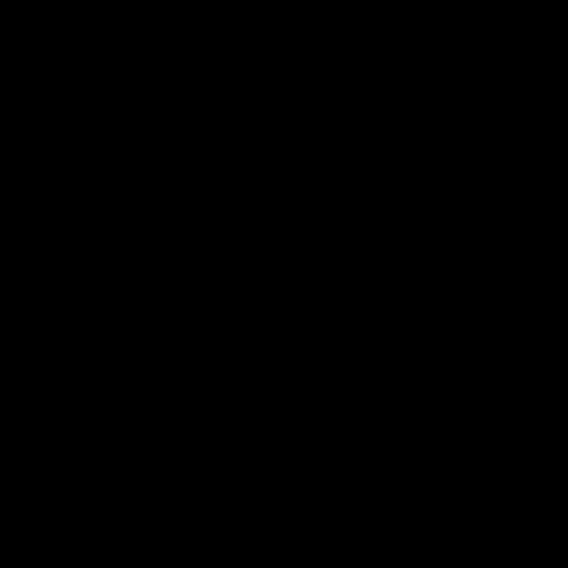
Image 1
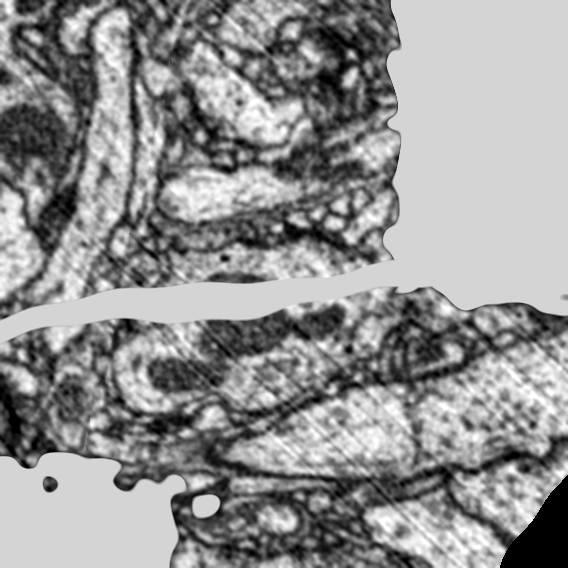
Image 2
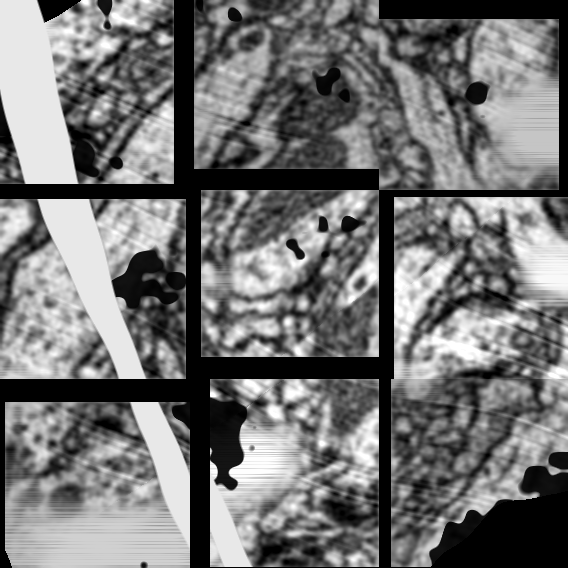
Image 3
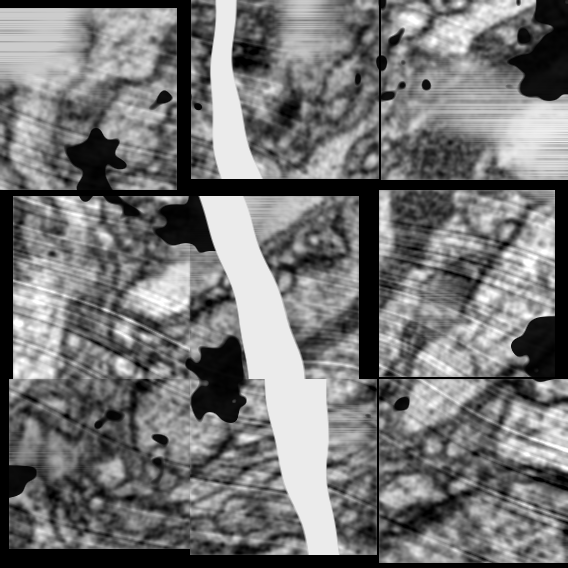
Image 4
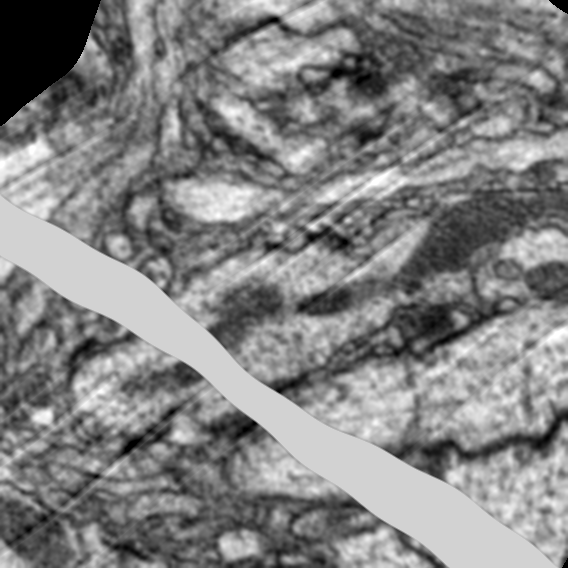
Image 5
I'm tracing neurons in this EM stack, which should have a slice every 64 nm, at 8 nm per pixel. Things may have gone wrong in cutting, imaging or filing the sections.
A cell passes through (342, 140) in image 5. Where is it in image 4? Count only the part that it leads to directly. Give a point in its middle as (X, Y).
(267, 143)

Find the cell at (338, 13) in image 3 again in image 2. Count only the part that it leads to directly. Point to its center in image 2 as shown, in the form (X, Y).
(102, 445)

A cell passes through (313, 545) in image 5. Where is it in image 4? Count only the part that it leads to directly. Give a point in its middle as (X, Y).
(485, 460)

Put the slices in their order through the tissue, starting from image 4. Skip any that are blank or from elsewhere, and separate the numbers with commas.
4, 5, 2, 3

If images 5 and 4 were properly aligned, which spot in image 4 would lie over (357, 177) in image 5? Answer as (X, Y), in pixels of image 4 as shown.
(306, 168)

